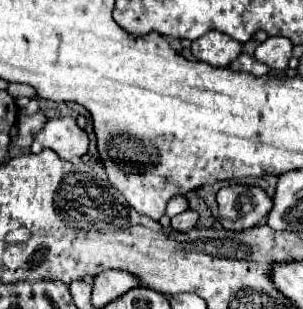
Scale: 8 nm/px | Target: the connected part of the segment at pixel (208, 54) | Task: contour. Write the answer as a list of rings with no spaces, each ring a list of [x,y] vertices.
[[[214,30],[192,42],[192,54],[198,60],[214,66],[228,66],[240,54],[240,50],[242,44],[238,40]]]

